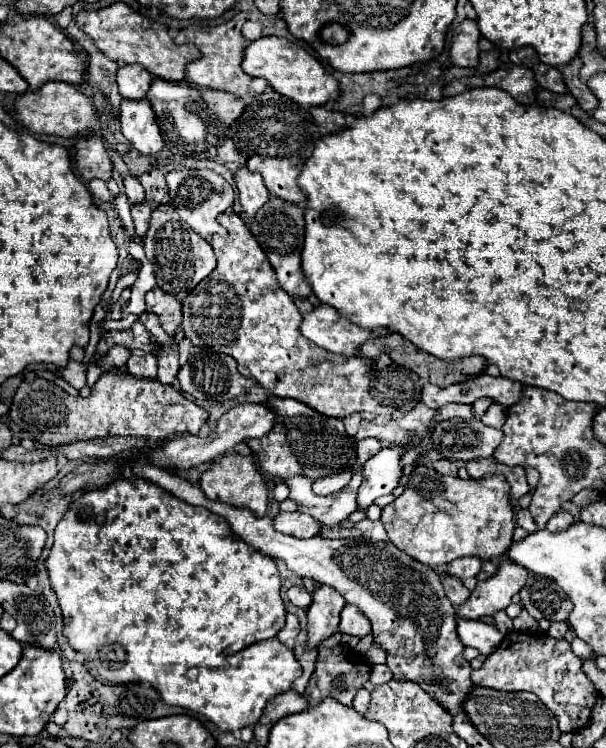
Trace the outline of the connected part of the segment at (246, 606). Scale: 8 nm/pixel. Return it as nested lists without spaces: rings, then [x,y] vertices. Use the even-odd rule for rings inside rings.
[[[130,476],[128,480],[122,478],[122,480],[112,482],[110,486],[102,488],[102,492],[98,490],[98,492],[74,496],[70,502],[70,508],[66,510],[64,518],[58,522],[58,526],[54,530],[54,546],[50,548],[50,556],[46,558],[46,570],[50,576],[50,586],[56,592],[58,604],[62,608],[64,636],[68,638],[70,646],[76,652],[86,656],[88,670],[102,684],[130,684],[130,682],[138,682],[138,680],[150,682],[162,696],[164,704],[186,708],[198,716],[208,718],[218,730],[232,732],[232,730],[240,730],[246,726],[254,726],[260,720],[266,702],[272,700],[274,696],[290,690],[292,682],[302,674],[298,660],[294,658],[294,652],[286,644],[282,644],[274,638],[282,630],[284,618],[286,618],[286,608],[280,598],[280,576],[278,576],[278,568],[276,568],[274,560],[270,556],[264,556],[262,552],[254,550],[252,546],[248,546],[242,538],[238,538],[238,534],[232,532],[230,524],[222,516],[212,514],[206,508],[198,508],[188,502],[182,502],[180,498],[174,498],[170,492],[162,490],[160,486],[154,486],[146,478]],[[218,654],[230,656],[230,658],[226,658],[224,666],[217,667],[218,658],[216,659],[216,656]]]

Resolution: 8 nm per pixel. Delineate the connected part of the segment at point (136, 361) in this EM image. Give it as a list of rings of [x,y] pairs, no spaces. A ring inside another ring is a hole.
[[[132,350],[127,361],[127,370],[137,378],[156,378],[156,358],[150,352]]]

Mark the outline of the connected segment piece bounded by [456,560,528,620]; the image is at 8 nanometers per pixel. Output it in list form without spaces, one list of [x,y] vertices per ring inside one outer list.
[[[502,560],[498,574],[484,582],[478,582],[470,598],[456,608],[456,616],[466,620],[480,620],[482,616],[492,616],[504,610],[510,604],[512,596],[522,590],[526,578],[528,570],[514,566],[514,562]]]

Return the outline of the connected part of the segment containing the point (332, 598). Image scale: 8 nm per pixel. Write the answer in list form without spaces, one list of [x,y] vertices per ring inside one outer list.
[[[318,586],[308,606],[308,648],[318,648],[326,638],[338,632],[340,612],[346,600],[330,586]]]

